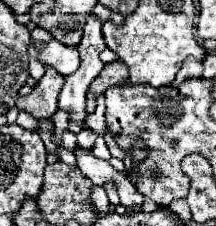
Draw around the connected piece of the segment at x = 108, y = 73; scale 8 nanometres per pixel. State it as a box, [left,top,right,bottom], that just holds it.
[86,61,128,113]

